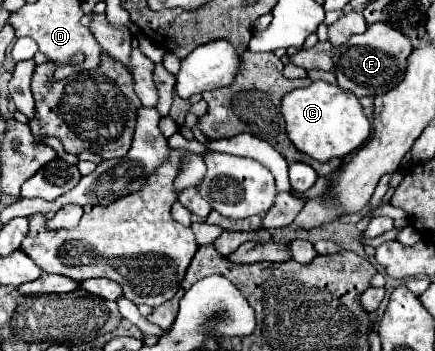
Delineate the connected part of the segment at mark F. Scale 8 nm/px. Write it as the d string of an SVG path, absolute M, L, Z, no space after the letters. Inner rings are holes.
M373 23L363 35L353 35L347 43L333 49L333 63L337 83L343 91L355 93L357 97L375 97L391 91L405 77L407 57L411 55L413 45L407 35L391 29L385 23Z

